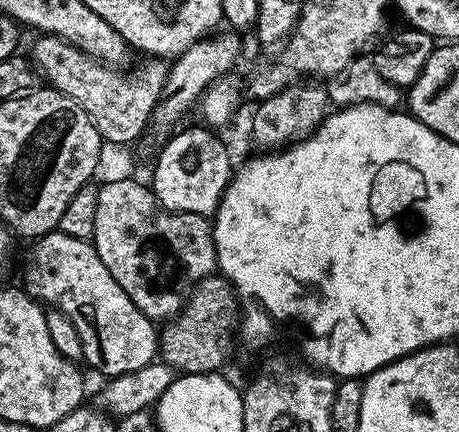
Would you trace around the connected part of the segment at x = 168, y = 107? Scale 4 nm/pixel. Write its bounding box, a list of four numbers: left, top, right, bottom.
[152,30,241,129]

